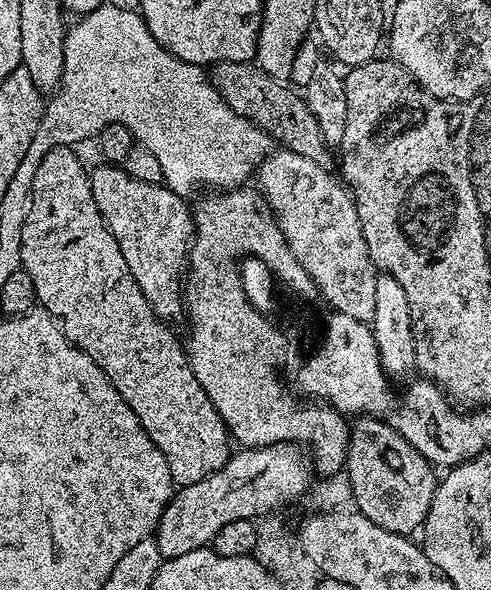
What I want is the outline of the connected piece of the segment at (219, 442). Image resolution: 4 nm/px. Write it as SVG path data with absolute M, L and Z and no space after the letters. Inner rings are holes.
M83 171L79 173L77 179L71 179L70 181L65 181L65 179L54 181L53 177L54 173L50 173L50 177L46 177L46 185L54 185L54 189L50 189L50 193L46 193L46 201L54 201L54 205L38 205L38 201L42 201L42 193L38 193L38 189L32 189L28 219L24 219L24 231L20 231L20 259L22 260L22 269L32 279L34 290L38 296L37 304L45 312L50 313L54 317L54 320L62 326L62 333L66 335L75 347L85 351L106 372L106 377L114 384L114 390L118 392L118 396L126 404L130 405L132 411L139 417L140 423L145 427L148 435L151 437L152 442L156 443L156 447L167 457L168 467L171 468L171 475L175 482L179 486L196 483L200 479L207 477L209 473L214 473L220 467L224 467L224 463L230 458L232 441L228 436L226 425L222 422L221 417L217 415L202 417L206 413L207 406L210 405L210 400L206 392L202 389L202 385L196 379L194 368L190 365L189 357L186 356L183 342L181 340L178 342L174 338L173 331L170 329L154 329L154 324L159 324L160 319L152 311L148 299L144 299L144 291L140 291L136 279L132 279L132 271L128 271L128 263L124 263L124 251L120 251L120 243L116 243L112 231L107 227L106 221L100 215L100 211L92 199L89 172ZM42 229L50 229L50 233L46 233L46 237L42 237Z

